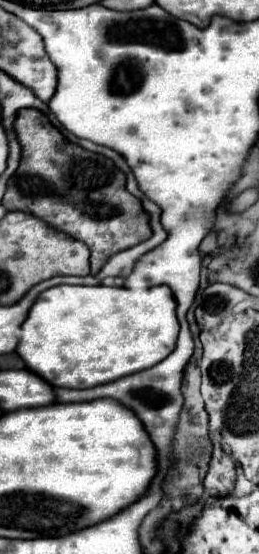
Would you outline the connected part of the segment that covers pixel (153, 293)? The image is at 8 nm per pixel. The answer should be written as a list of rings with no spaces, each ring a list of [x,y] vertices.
[[[57,285],[43,291],[35,305],[29,309],[27,319],[19,331],[17,353],[35,375],[43,377],[53,387],[89,389],[103,383],[117,381],[131,373],[139,373],[163,361],[175,347],[179,321],[175,315],[175,299],[167,285],[147,289],[127,287],[83,287],[83,285]]]

